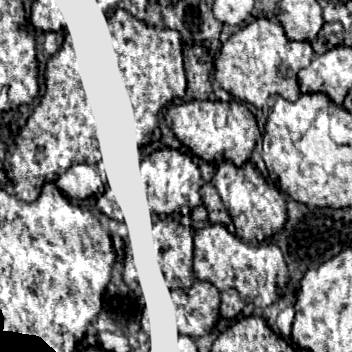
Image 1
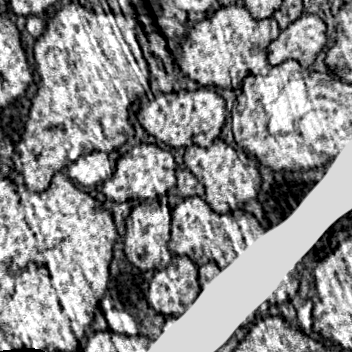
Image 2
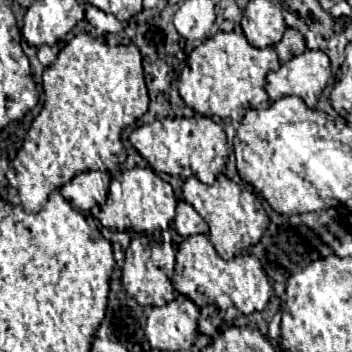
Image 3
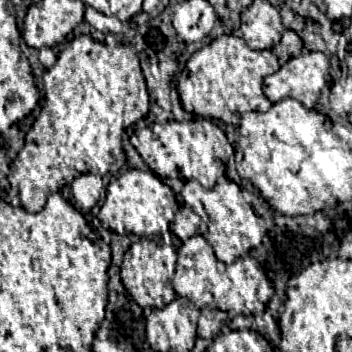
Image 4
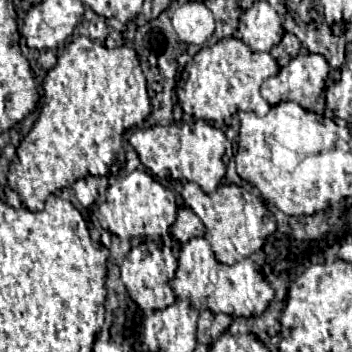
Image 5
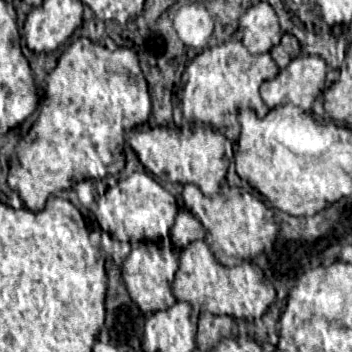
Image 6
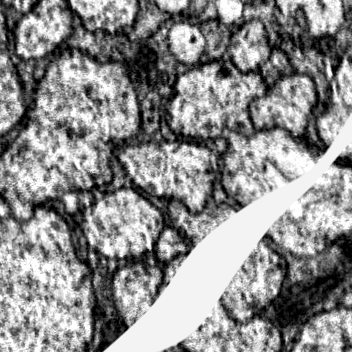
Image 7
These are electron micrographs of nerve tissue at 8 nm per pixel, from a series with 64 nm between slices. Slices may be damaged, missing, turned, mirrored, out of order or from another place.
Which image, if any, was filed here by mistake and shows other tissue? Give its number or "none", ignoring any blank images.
none

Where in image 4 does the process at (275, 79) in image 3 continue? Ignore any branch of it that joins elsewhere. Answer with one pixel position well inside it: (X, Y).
(302, 78)

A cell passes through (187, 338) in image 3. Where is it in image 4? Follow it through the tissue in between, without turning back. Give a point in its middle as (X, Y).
(171, 330)

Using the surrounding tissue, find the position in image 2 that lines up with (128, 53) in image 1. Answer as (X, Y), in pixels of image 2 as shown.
(81, 42)

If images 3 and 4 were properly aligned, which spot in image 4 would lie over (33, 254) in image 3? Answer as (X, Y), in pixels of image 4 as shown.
(33, 254)

